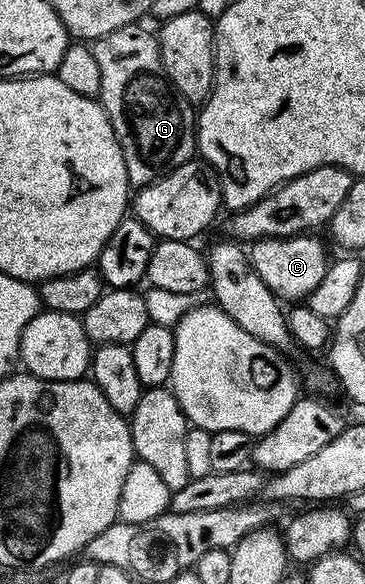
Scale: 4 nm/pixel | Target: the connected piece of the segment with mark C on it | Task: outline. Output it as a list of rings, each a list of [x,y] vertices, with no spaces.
[[[318,236],[265,237],[250,246],[252,267],[257,271],[257,275],[261,275],[265,287],[269,287],[269,291],[273,291],[280,302],[306,302],[321,283],[321,279],[325,279],[329,256],[327,257],[322,243],[315,237]]]

